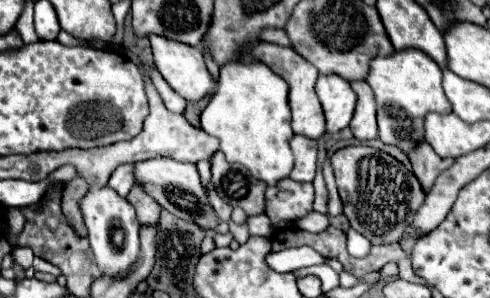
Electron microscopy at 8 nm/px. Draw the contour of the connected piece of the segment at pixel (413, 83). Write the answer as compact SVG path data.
M400 50L386 58L374 58L366 82L372 86L378 104L378 136L388 146L412 152L424 140L424 116L428 112L450 114L452 108L442 90L442 70L420 50Z

